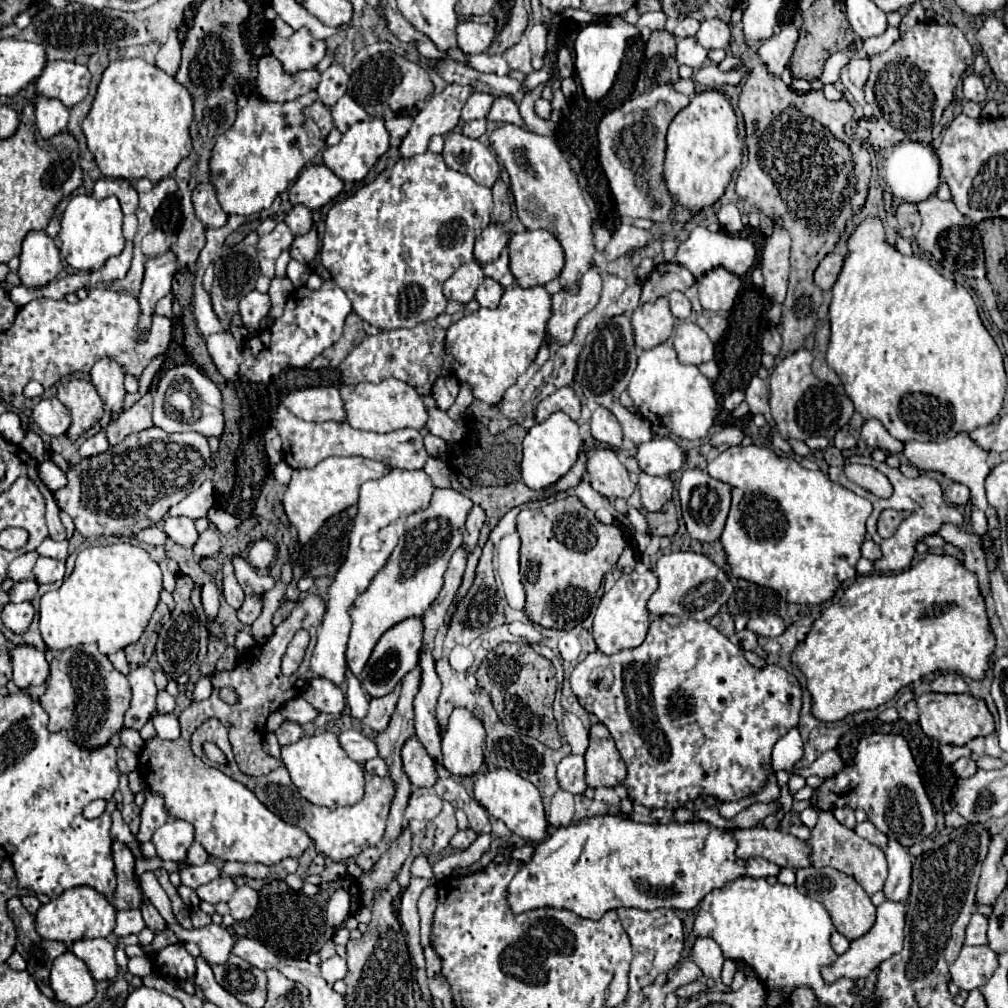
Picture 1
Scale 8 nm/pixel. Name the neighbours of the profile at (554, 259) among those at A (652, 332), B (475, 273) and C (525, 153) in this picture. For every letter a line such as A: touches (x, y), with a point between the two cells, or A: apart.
A: apart
B: apart
C: touches (558, 241)

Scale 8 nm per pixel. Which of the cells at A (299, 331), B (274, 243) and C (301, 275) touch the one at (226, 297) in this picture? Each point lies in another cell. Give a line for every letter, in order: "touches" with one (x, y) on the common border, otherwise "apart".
A: apart
B: touches (257, 256)
C: apart

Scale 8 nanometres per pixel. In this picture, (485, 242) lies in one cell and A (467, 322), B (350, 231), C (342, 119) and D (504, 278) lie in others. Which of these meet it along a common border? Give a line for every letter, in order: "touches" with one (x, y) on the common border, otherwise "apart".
A: apart
B: touches (473, 245)
C: apart
D: touches (496, 258)

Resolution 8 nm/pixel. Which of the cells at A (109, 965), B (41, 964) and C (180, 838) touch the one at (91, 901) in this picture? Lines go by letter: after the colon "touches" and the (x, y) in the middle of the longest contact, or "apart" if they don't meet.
A: touches (89, 938)
B: touches (45, 937)
C: apart

